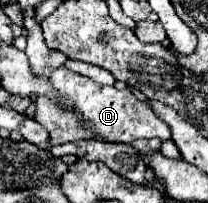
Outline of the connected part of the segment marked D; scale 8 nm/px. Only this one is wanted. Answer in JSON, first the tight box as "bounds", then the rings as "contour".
{"bounds":[34,66,172,146],"contour":[[[60,66],[58,70],[52,72],[50,82],[54,90],[72,102],[72,110],[66,110],[60,106],[56,98],[38,98],[36,100],[36,116],[34,120],[44,126],[50,134],[48,142],[52,146],[60,146],[66,142],[74,140],[104,140],[104,142],[134,142],[134,140],[150,140],[150,138],[160,138],[170,140],[172,132],[166,122],[162,122],[152,108],[148,108],[144,102],[136,100],[136,96],[130,90],[116,90],[114,86],[100,86],[92,82],[86,76],[80,76],[76,72],[70,72],[68,68]]]}

